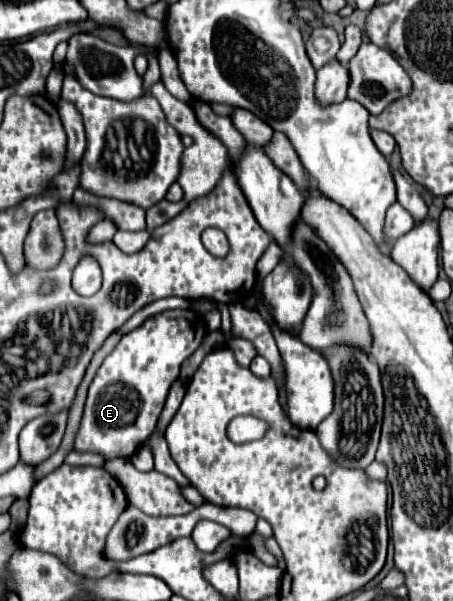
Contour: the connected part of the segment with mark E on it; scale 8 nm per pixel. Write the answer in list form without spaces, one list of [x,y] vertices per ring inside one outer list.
[[[172,309],[172,311],[158,313],[150,319],[146,319],[134,331],[126,333],[120,339],[120,343],[114,347],[114,351],[104,359],[104,363],[96,371],[96,377],[90,383],[80,431],[78,431],[76,441],[74,441],[74,449],[78,449],[78,451],[98,451],[98,453],[104,453],[106,459],[110,459],[110,457],[124,457],[124,459],[132,457],[132,453],[136,449],[140,449],[142,443],[146,441],[146,437],[150,437],[150,433],[154,431],[156,421],[158,421],[162,407],[166,403],[170,385],[180,375],[182,361],[188,359],[200,347],[204,335],[206,335],[206,329],[204,329],[202,315],[192,311],[192,309]]]

